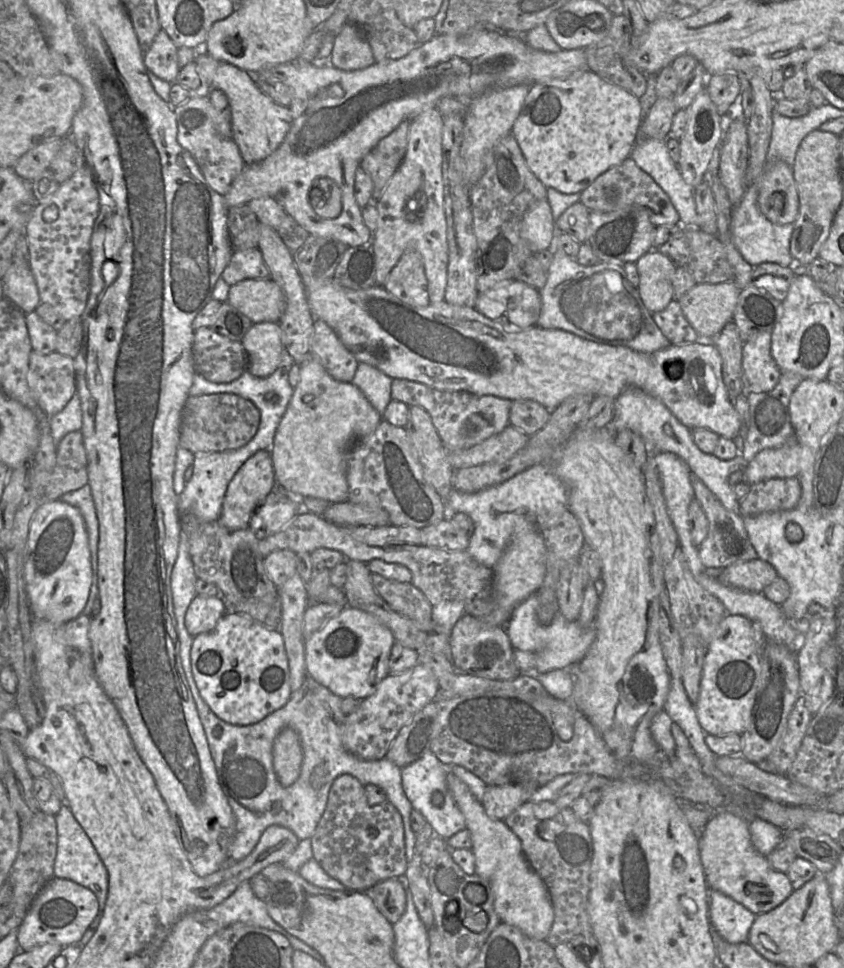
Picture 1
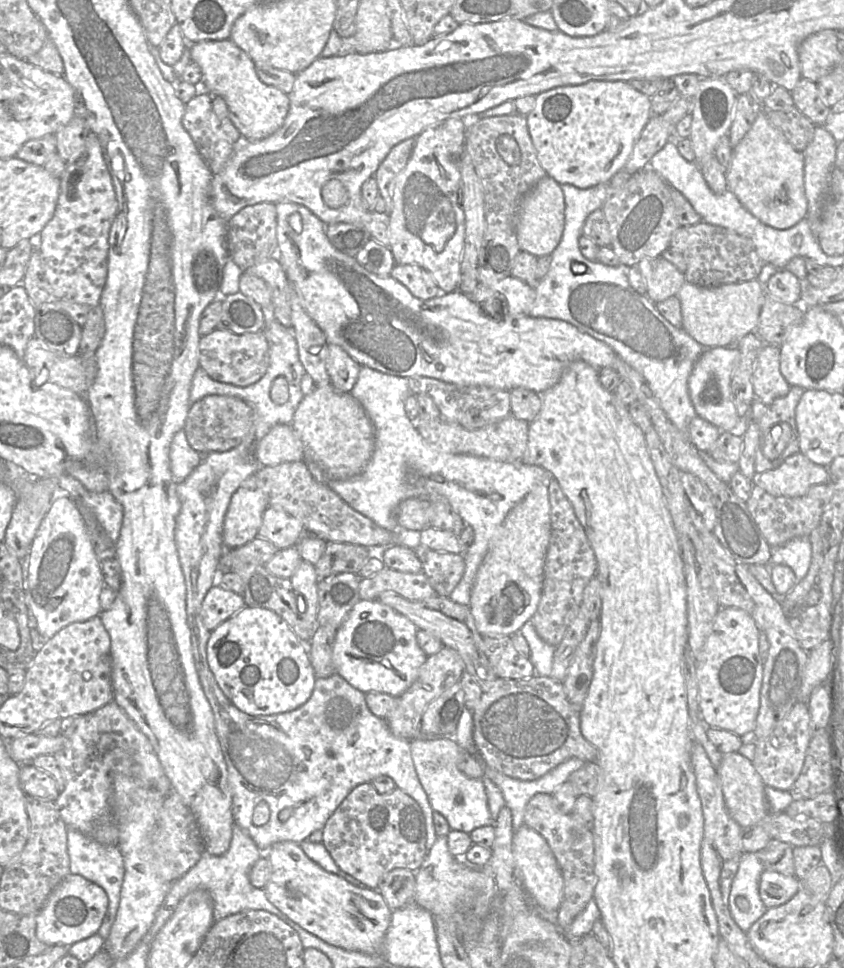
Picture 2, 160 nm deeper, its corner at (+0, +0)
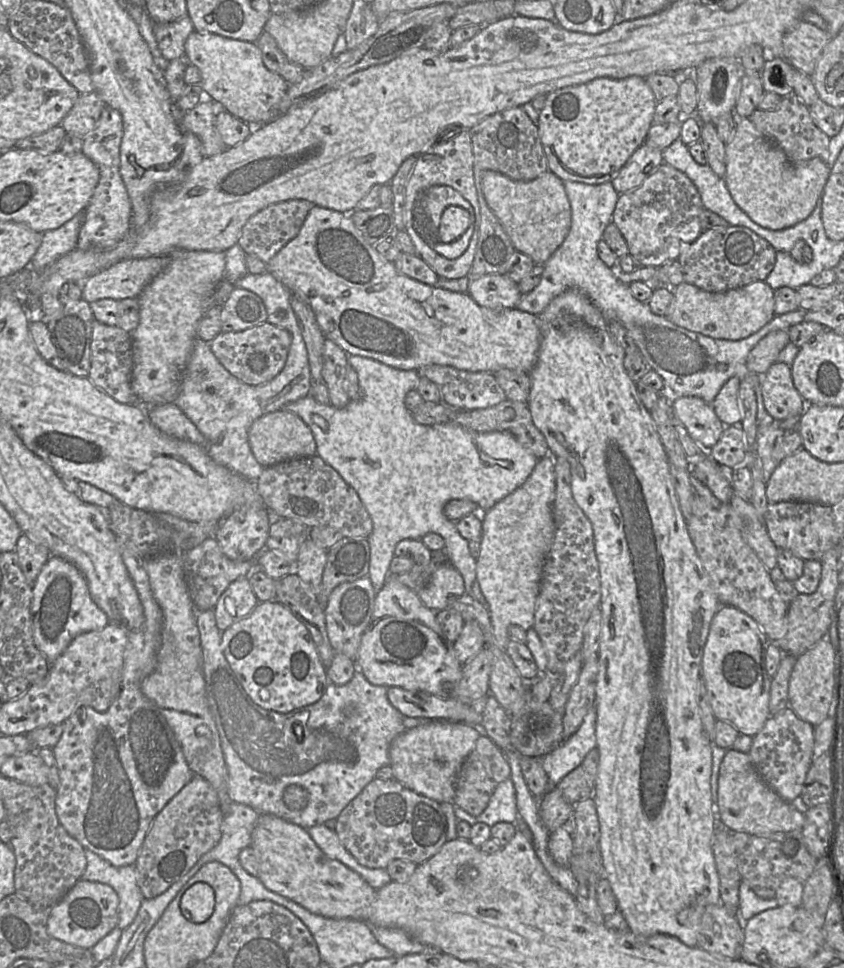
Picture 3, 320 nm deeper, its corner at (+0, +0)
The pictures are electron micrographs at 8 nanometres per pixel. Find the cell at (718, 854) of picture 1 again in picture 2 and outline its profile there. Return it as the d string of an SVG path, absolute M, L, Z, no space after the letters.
M764 869L759 880L759 895L767 908L780 906L789 901L801 888L794 875L785 875Z

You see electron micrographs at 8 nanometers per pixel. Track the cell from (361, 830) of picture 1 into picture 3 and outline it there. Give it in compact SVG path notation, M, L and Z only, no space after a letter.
M375 778L372 780L363 790L362 792L354 798L348 806L341 812L339 817L336 820L336 826L334 831L336 832L340 842L347 849L347 851L353 855L353 857L358 861L359 864L371 869L386 869L388 864L393 860L406 860L413 862L417 865L420 865L434 856L441 847L448 842L447 840L447 819L446 815L441 809L441 806L438 802L426 798L420 794L413 792L412 790L406 788L400 782L395 779L392 780L381 780Z

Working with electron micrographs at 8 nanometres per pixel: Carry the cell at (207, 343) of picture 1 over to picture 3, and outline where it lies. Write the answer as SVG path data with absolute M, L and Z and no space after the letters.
M267 322L238 332L221 331L210 343L218 361L245 384L260 385L273 379L285 366L291 345L290 333Z

